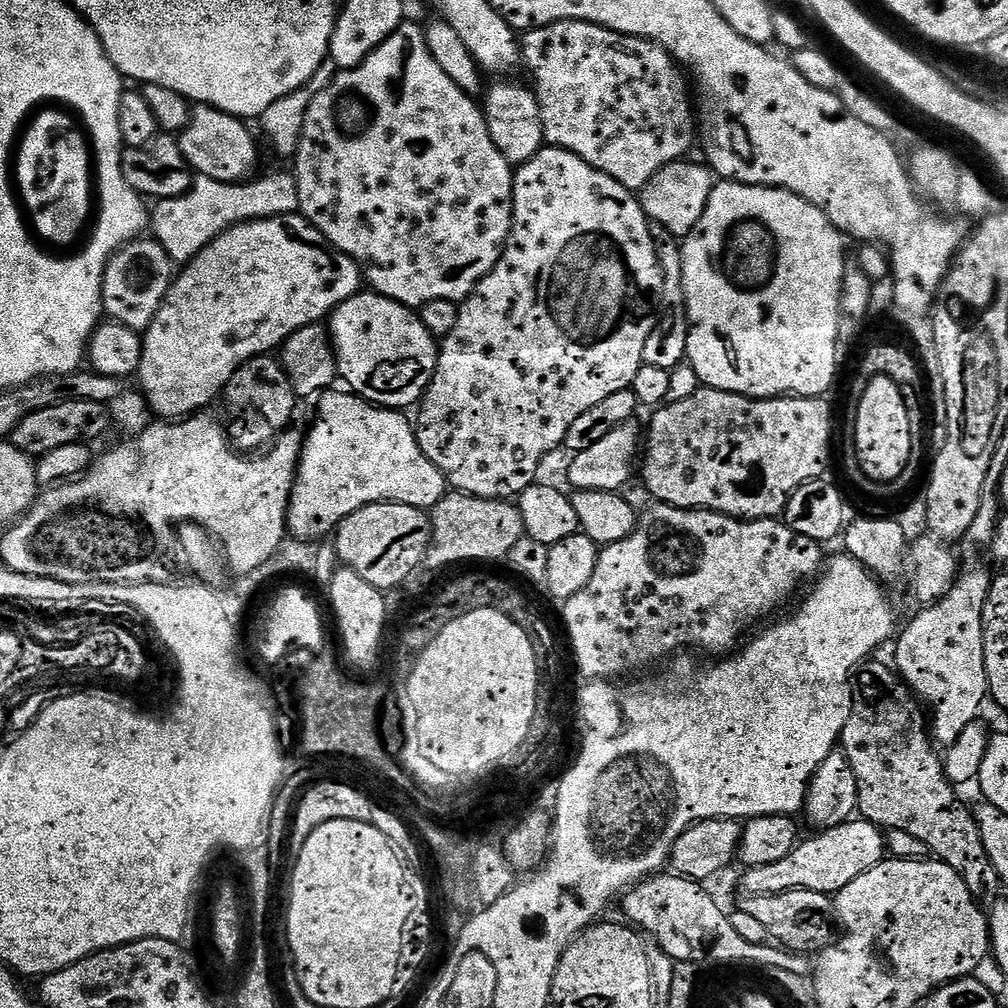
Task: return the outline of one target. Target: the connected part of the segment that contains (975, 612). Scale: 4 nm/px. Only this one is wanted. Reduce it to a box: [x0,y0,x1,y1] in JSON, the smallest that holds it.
[895,564,993,746]

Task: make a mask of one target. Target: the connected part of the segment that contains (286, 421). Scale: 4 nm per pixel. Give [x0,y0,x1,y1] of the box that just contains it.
[222,355,297,454]

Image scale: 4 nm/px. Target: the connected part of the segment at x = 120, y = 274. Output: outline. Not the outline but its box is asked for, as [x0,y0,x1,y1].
[102,238,174,334]

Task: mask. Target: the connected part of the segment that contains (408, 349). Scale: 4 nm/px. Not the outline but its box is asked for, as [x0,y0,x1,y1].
[326,290,438,410]

